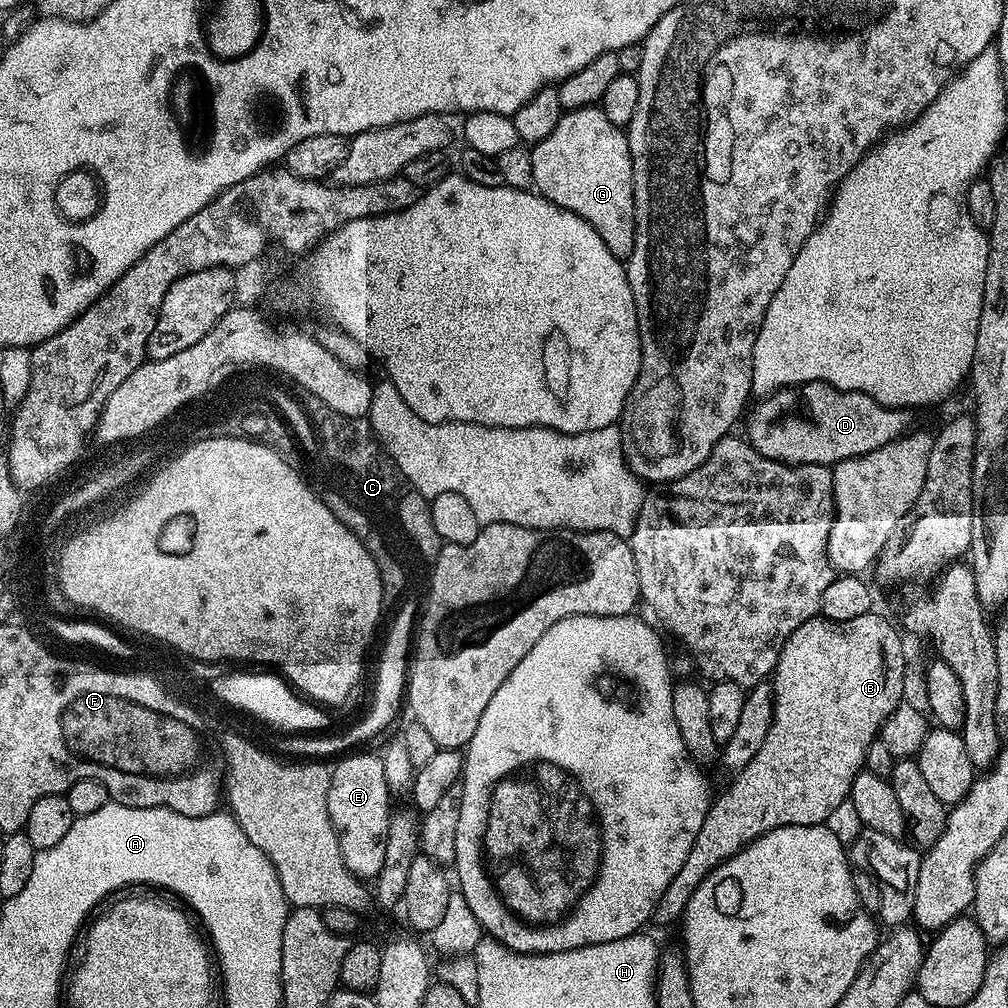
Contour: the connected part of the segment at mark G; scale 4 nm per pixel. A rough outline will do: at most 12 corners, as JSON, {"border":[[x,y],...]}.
{"border":[[565,111],[531,149],[534,188],[621,262],[636,211],[625,129]]}

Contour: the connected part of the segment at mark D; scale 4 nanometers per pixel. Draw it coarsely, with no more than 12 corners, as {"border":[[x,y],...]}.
{"border":[[824,380],[778,388],[746,439],[783,464],[835,466],[909,427],[905,409]]}

